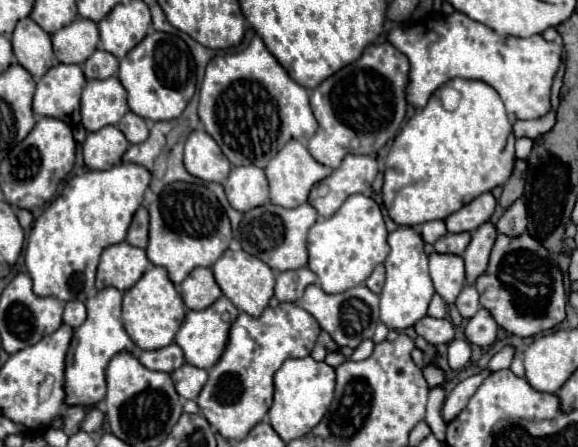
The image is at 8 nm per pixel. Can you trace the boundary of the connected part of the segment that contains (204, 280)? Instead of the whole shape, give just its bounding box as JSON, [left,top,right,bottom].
[180,268,222,310]

